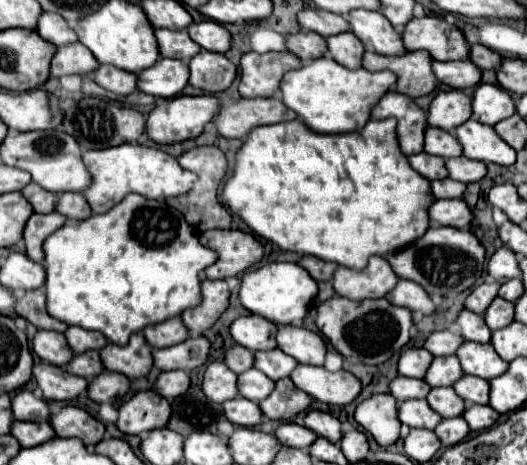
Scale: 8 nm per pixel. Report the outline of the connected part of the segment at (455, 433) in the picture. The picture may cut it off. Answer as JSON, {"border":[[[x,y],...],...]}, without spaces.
{"border":[[[462,416],[460,418],[444,418],[438,424],[438,430],[434,430],[434,432],[440,438],[442,446],[450,448],[450,446],[462,442],[470,434],[470,426],[466,424],[466,420],[462,420]]]}

